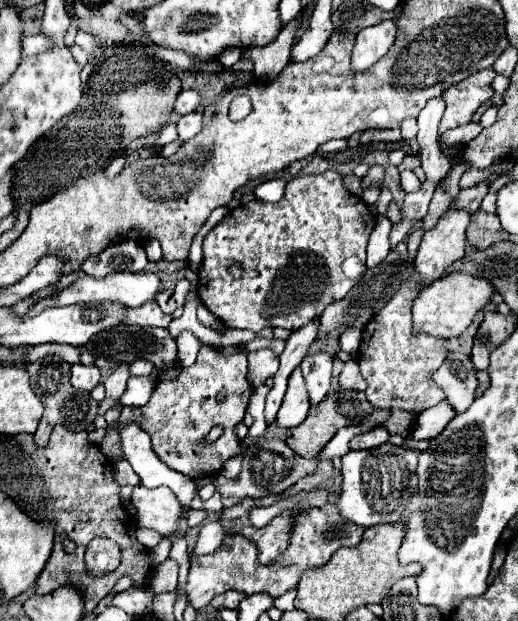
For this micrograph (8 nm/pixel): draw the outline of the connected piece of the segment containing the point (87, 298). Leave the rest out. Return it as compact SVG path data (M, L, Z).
M138 272L138 274L112 274L106 278L90 278L90 276L82 276L78 280L74 280L68 288L60 290L56 296L52 298L44 298L40 300L30 312L28 316L38 314L42 308L50 308L50 306L68 306L68 304L92 304L92 302L122 302L128 308L138 308L142 304L146 304L148 300L156 300L156 296L162 292L162 280L154 274L154 272Z

